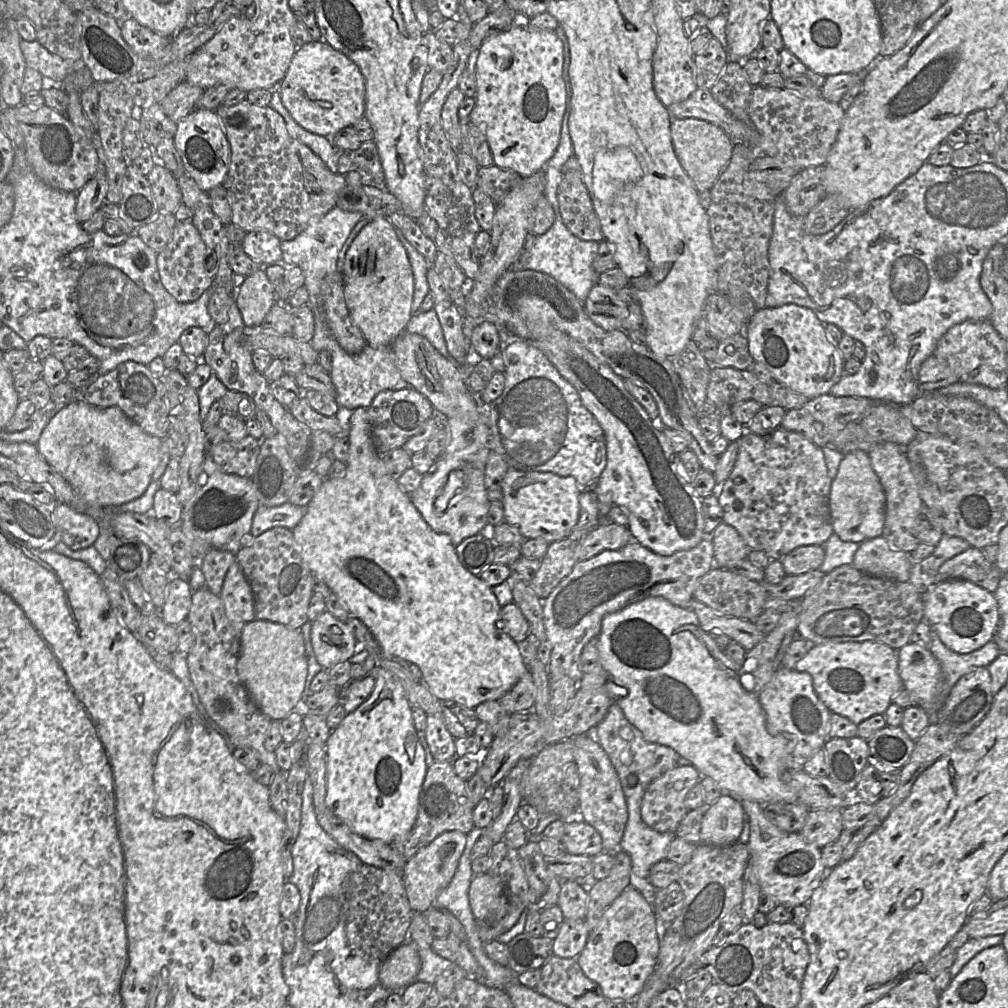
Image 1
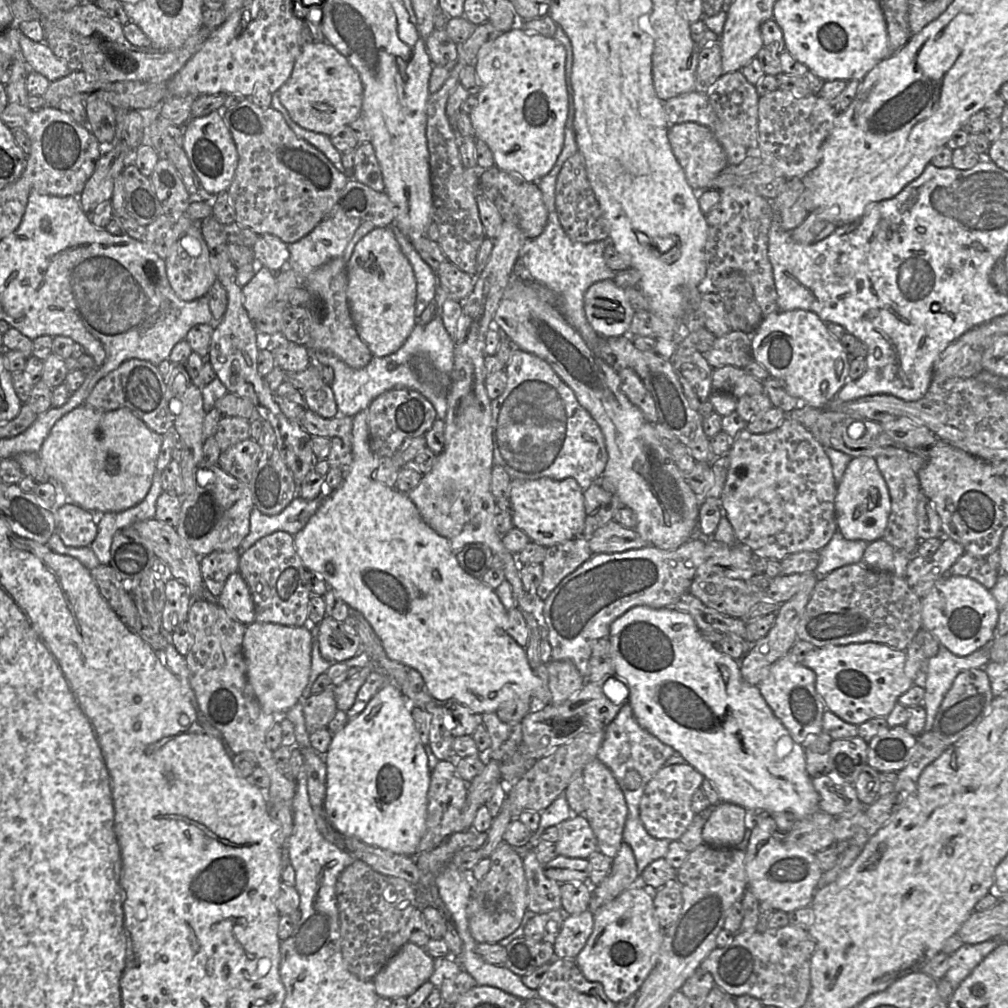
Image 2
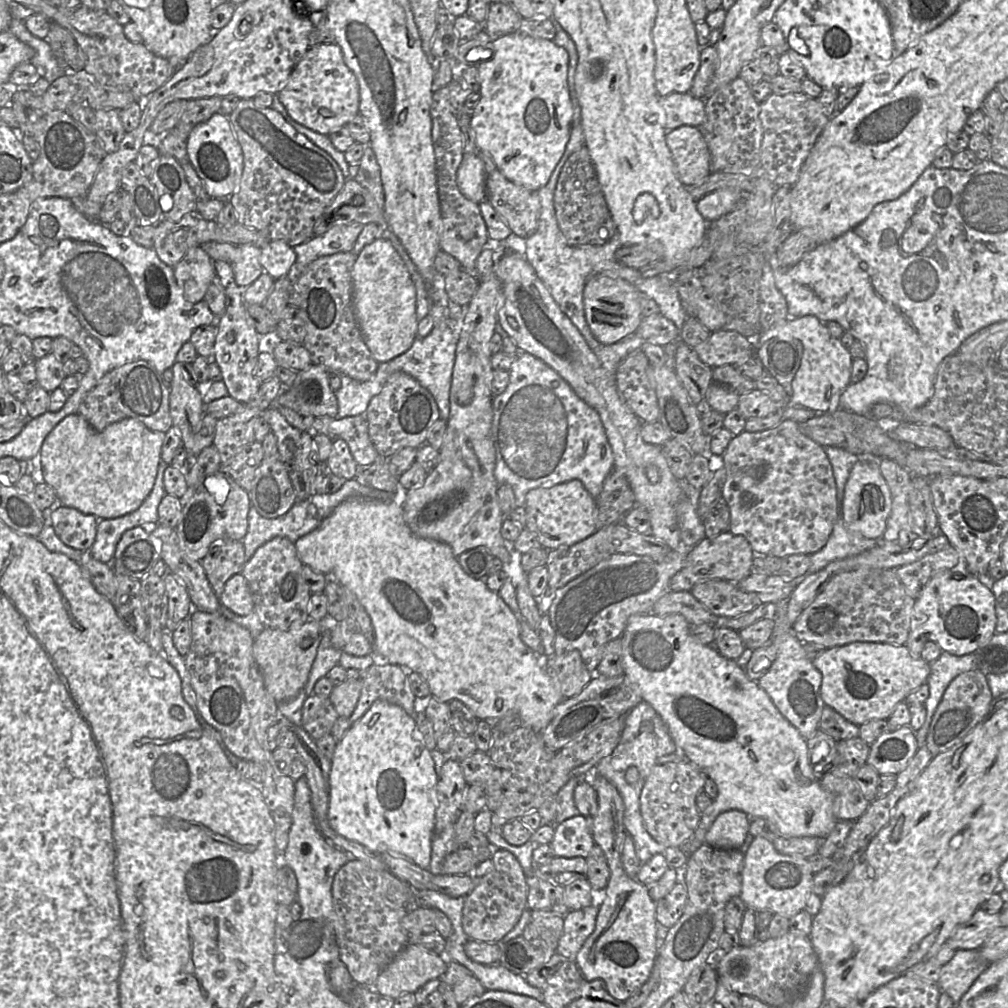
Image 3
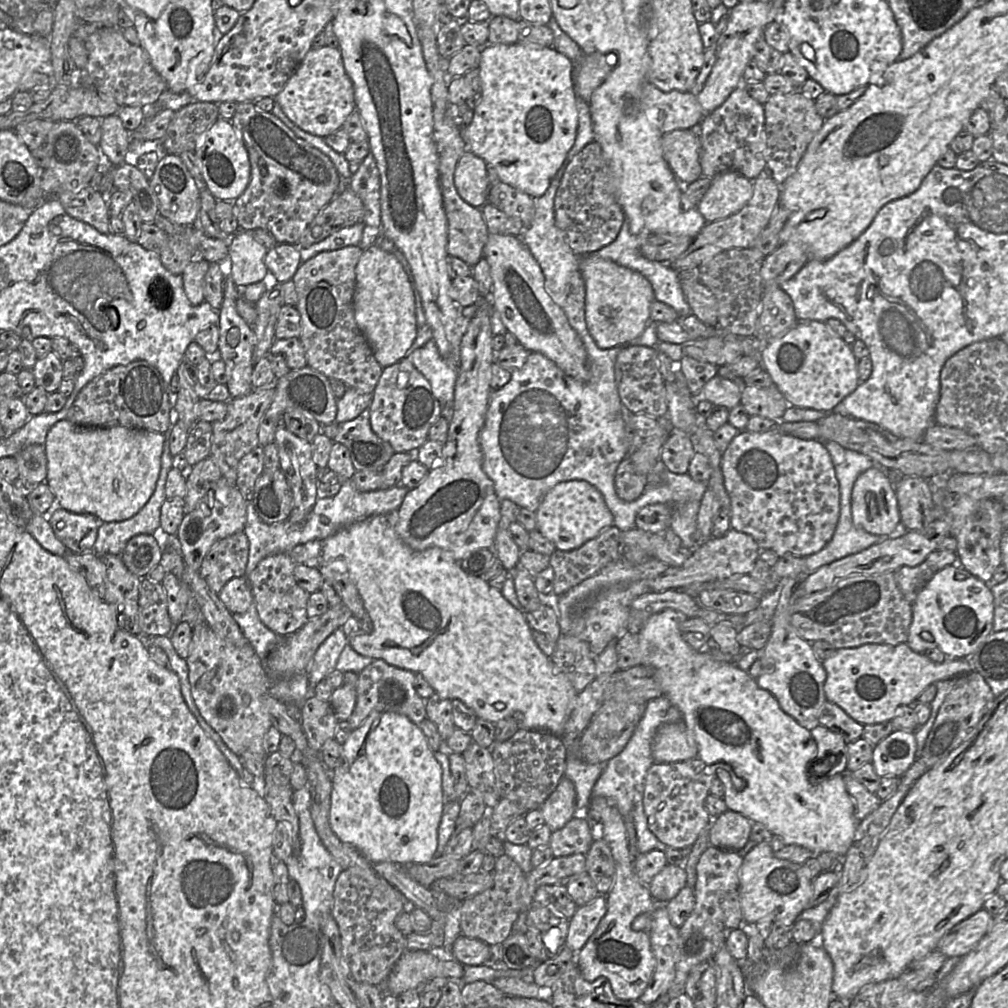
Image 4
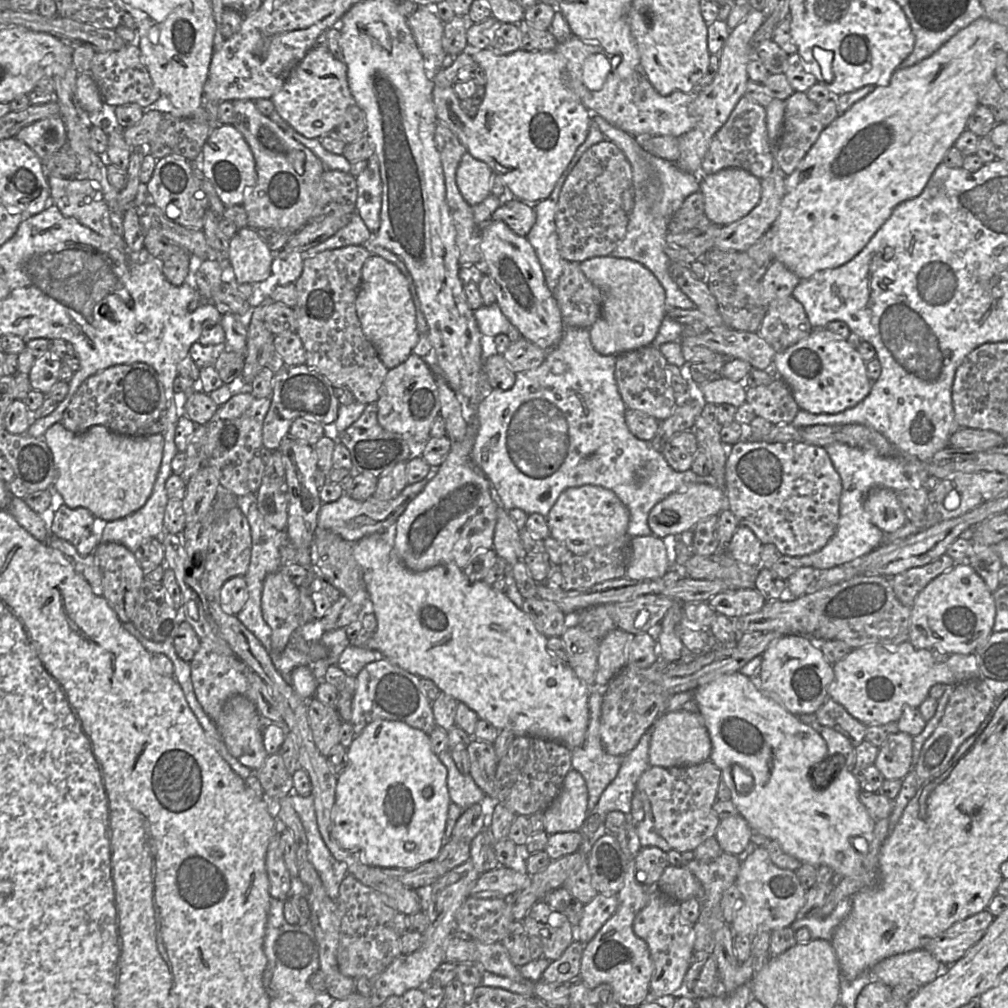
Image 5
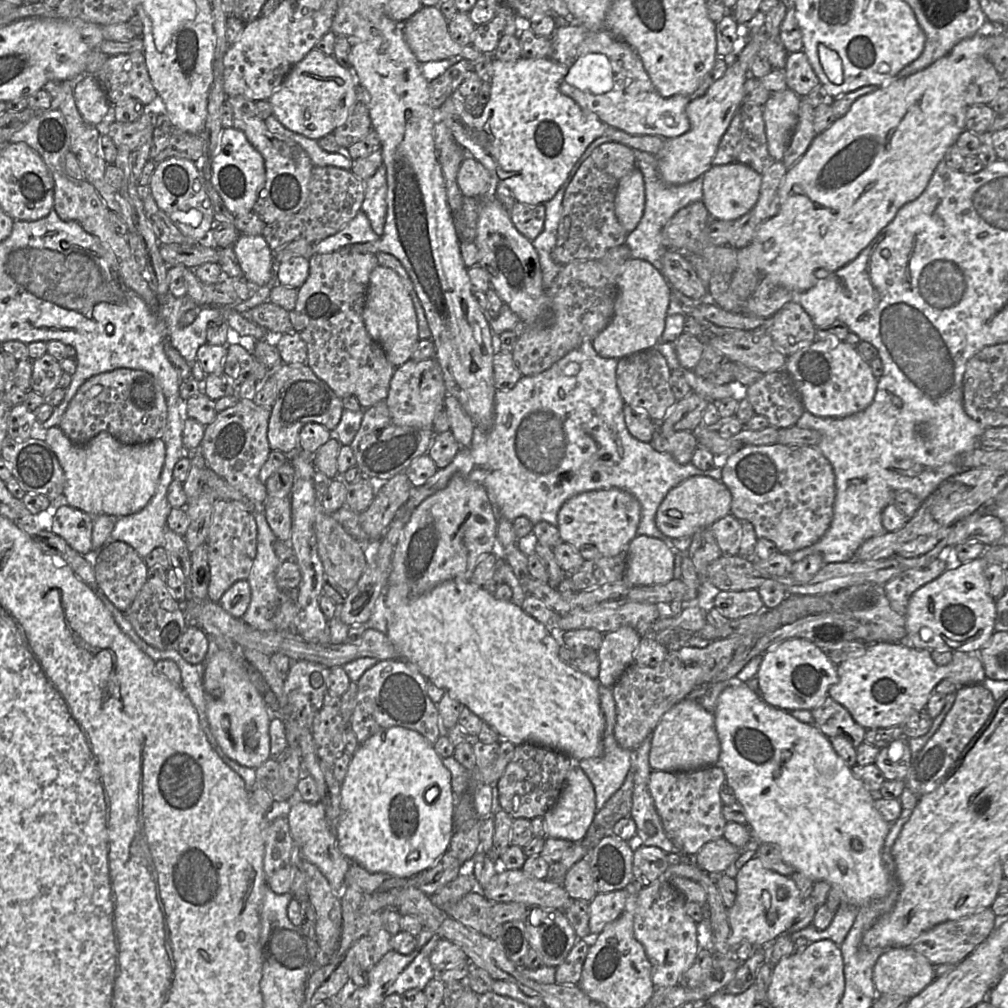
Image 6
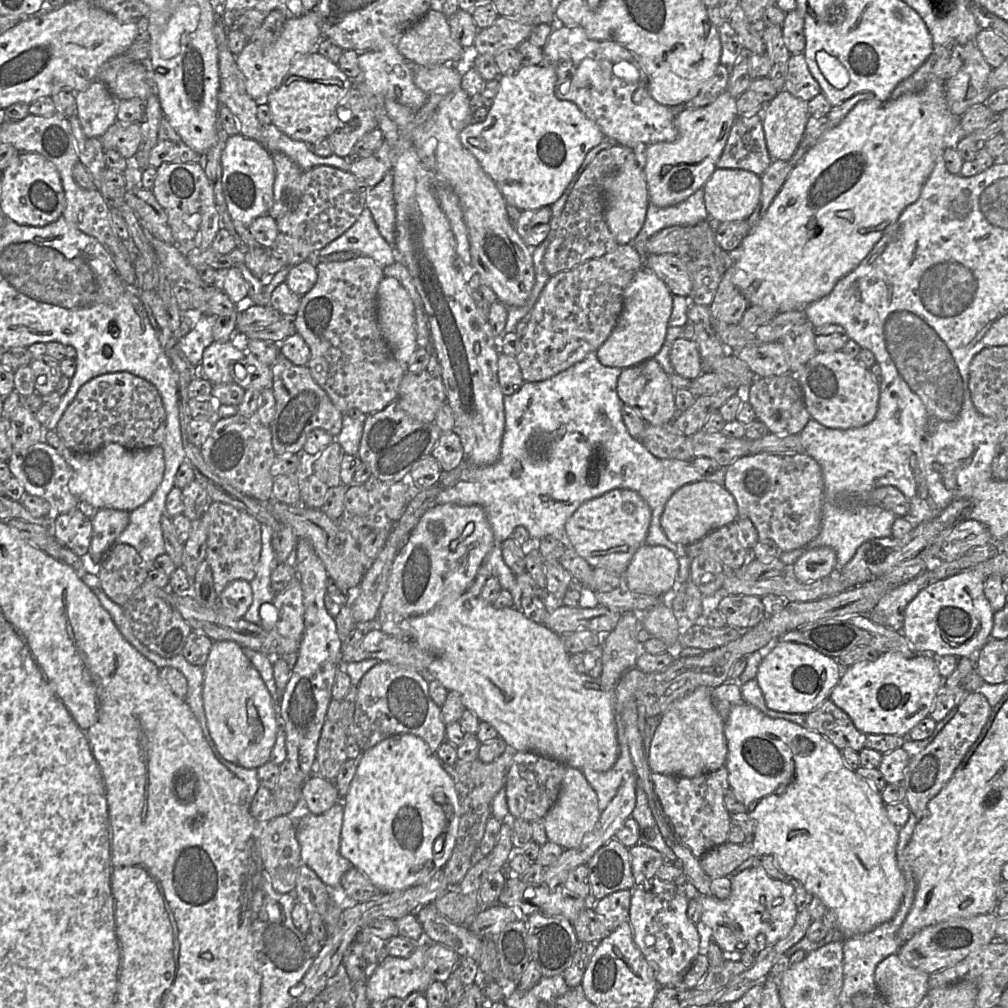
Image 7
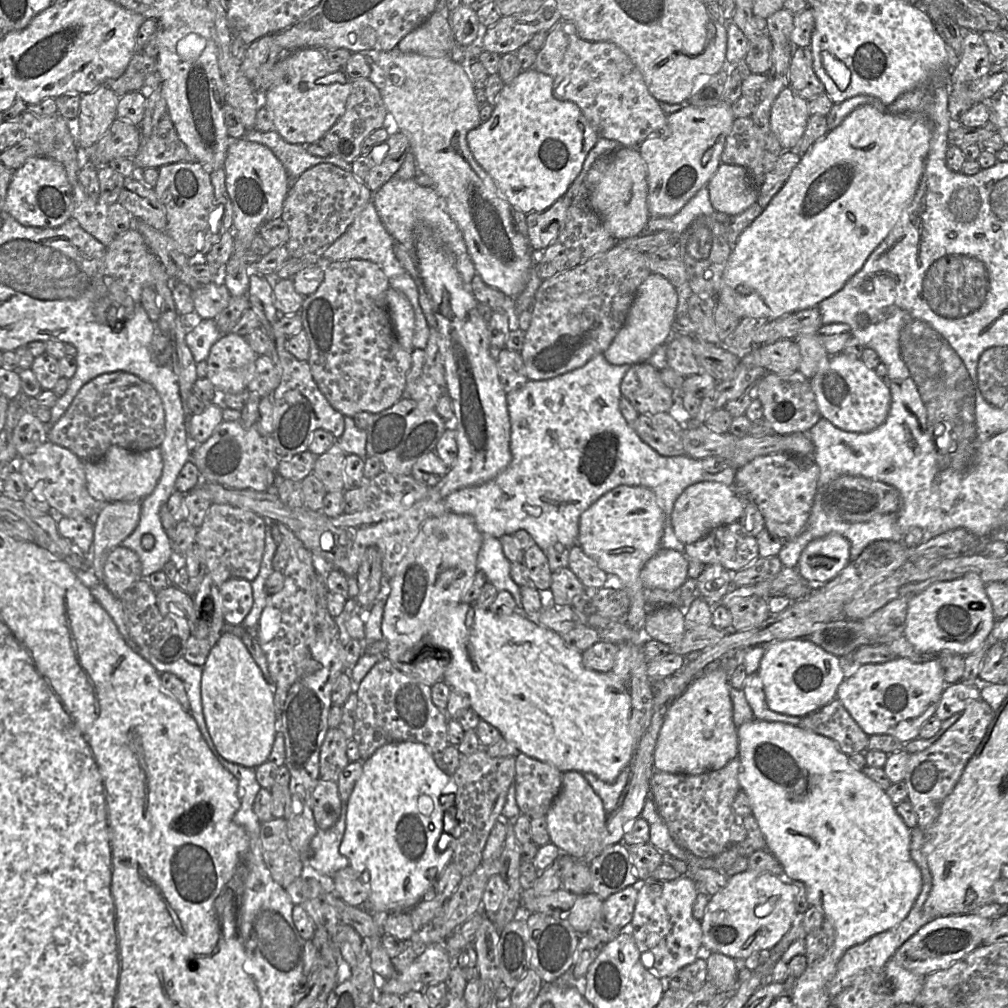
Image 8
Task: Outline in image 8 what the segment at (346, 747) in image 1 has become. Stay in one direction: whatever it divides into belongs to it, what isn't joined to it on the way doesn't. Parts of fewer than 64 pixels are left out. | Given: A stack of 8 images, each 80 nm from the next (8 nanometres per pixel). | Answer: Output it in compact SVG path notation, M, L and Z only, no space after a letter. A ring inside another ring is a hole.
M419 742L385 744L362 765L362 774L347 802L346 828L339 851L367 882L369 898L365 907L370 907L370 912L375 916L383 917L390 912L404 912L413 908L429 890L434 889L439 876L452 861L453 842L450 841L444 851L438 851L436 844L443 833L445 812L449 811L453 819L456 816L455 806L443 806L440 796L455 793L452 776L439 768L427 747Z

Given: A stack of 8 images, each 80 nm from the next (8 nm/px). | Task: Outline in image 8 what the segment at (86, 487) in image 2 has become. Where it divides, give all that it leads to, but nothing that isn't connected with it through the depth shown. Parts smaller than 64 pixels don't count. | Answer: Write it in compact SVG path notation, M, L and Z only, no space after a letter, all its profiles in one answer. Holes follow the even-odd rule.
M111 446L101 459L85 463L87 489L95 500L102 502L142 501L156 487L162 470L160 447L131 451L120 446Z

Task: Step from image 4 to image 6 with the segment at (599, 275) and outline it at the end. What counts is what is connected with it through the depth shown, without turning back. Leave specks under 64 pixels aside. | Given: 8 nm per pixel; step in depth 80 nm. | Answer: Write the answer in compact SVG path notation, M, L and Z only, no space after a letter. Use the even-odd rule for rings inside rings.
M630 258L620 267L616 282L614 313L609 324L592 340L596 353L603 358L617 360L631 354L656 348L665 328L671 288L652 264Z

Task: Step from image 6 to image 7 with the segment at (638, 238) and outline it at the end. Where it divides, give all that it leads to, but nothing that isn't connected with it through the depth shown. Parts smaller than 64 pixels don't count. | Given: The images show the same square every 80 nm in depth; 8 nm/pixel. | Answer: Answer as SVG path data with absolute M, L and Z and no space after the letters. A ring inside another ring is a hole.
M703 187L675 205L657 207L649 201L644 223L631 244L645 259L649 255L645 244L651 235L666 227L695 225L708 219L710 217L705 208Z

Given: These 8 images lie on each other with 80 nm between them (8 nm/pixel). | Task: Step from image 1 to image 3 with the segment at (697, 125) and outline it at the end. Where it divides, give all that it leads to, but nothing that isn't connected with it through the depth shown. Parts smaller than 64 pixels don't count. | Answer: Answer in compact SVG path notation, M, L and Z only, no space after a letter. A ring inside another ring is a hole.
M684 125L667 131L666 143L685 187L695 186L711 174L710 152L700 127Z

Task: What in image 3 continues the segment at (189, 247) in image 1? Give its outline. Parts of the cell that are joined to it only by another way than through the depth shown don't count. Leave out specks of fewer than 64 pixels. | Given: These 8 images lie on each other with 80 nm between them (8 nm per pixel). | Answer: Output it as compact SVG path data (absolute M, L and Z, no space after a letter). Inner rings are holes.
M197 246L189 249L173 268L175 280L187 301L197 303L204 299L216 275L213 261L202 246Z

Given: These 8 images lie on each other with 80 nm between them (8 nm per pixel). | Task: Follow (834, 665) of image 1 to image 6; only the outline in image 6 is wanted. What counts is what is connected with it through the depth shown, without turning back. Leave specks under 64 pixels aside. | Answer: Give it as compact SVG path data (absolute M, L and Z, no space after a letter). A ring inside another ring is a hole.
M876 642L867 644L865 654L850 658L837 666L838 681L831 685L828 696L848 710L852 718L867 729L902 727L908 718L925 710L936 685L943 679L949 679L957 685L957 690L970 684L983 683L986 678L984 667L978 652L952 652L953 658L947 665L934 662L929 649L916 649L905 642Z

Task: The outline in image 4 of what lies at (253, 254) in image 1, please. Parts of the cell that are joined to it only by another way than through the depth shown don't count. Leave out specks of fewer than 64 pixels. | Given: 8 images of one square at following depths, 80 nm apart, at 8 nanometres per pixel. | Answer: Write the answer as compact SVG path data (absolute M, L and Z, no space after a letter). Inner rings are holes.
M278 243L268 249L265 264L279 283L292 280L301 265L300 249L295 244Z

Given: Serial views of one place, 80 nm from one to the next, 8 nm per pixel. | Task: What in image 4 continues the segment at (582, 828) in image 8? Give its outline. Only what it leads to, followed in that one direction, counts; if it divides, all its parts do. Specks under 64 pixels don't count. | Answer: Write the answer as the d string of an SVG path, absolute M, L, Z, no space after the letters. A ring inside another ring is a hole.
M567 777L559 782L556 789L540 807L545 824L552 832L561 829L576 816L576 790Z

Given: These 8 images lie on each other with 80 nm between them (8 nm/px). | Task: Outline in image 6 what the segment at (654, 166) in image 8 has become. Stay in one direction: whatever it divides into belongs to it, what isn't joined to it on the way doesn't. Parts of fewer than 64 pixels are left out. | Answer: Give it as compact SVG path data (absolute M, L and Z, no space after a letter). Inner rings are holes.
M736 60L727 66L724 75L715 81L704 95L689 101L686 114L690 129L675 138L664 139L662 149L654 155L658 158L658 172L663 181L673 185L684 184L703 176L710 169L721 138L743 104L744 85L747 78L747 73Z

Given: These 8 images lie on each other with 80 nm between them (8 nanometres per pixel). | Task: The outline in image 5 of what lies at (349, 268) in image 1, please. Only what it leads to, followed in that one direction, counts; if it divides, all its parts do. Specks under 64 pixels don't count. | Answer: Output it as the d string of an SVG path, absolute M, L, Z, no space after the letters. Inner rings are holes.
M372 254L364 262L361 283L356 298L356 314L361 329L367 340L374 346L376 352L387 369L392 369L405 362L419 339L416 324L416 310L406 277L392 263L379 255Z

